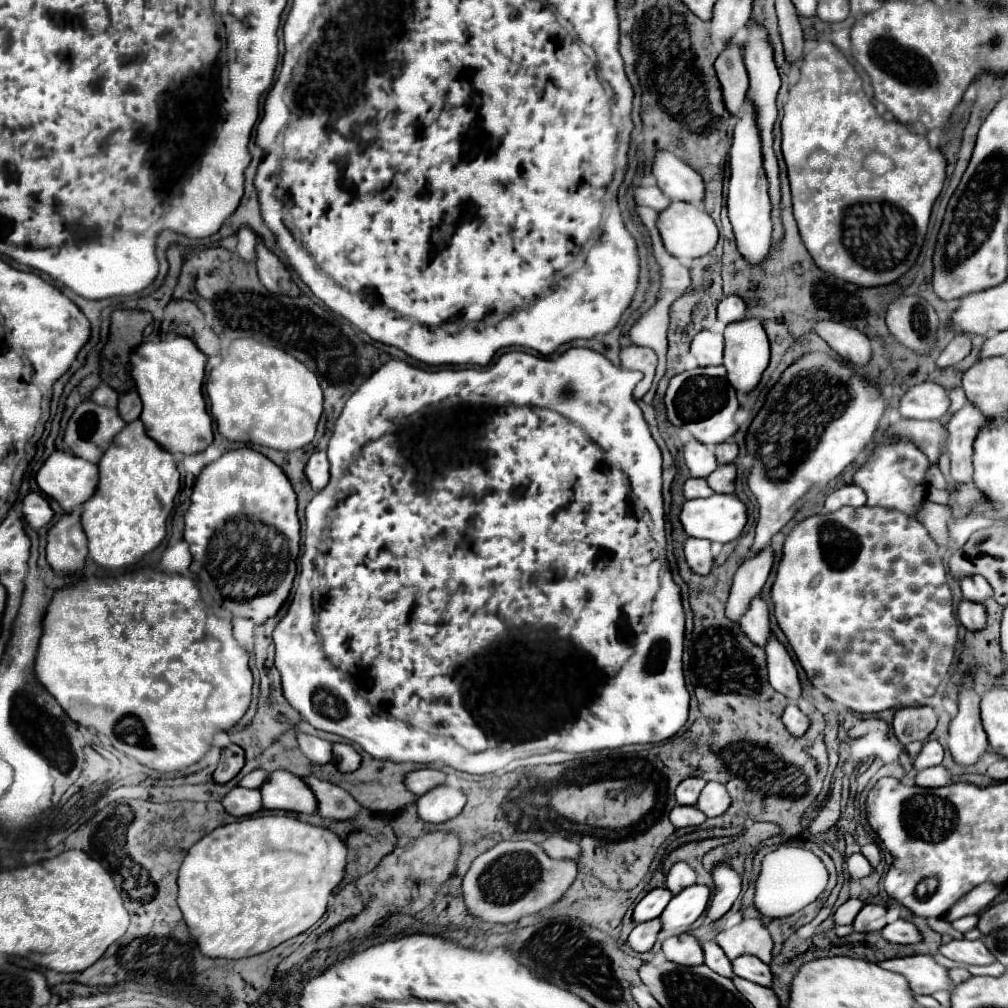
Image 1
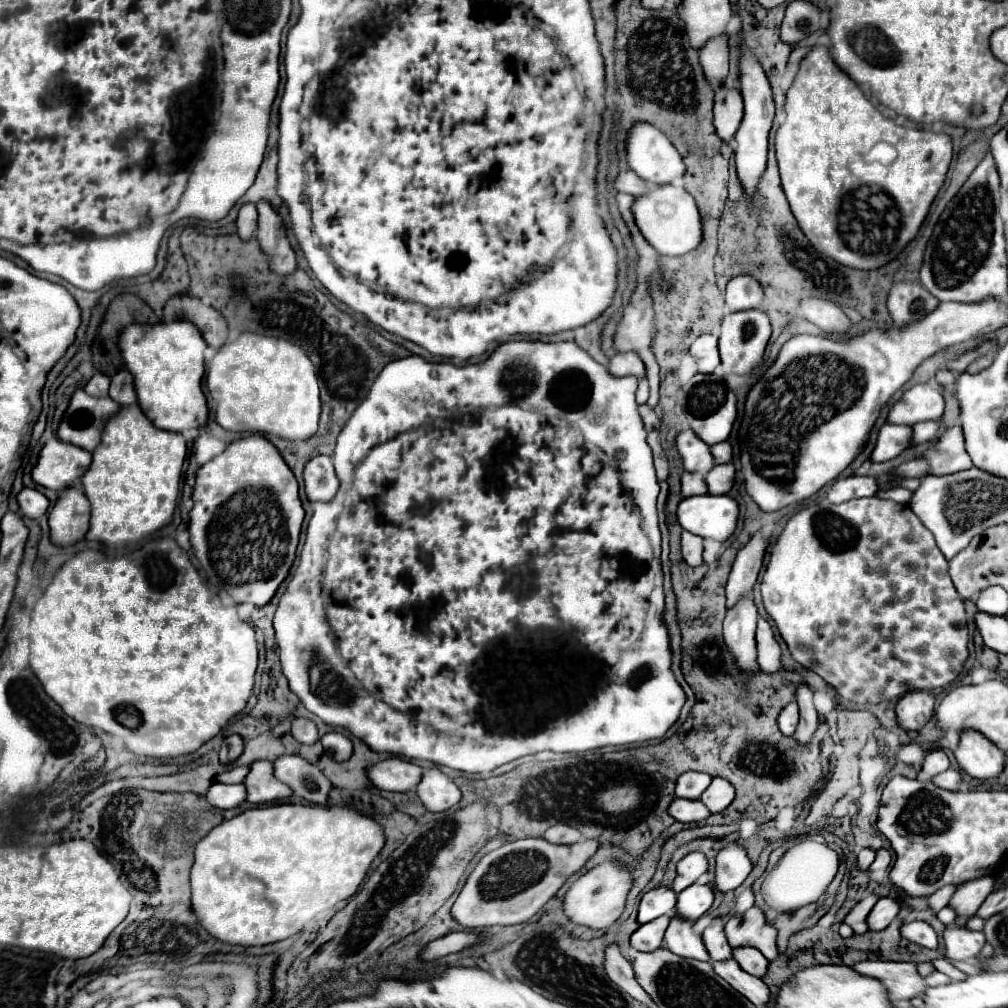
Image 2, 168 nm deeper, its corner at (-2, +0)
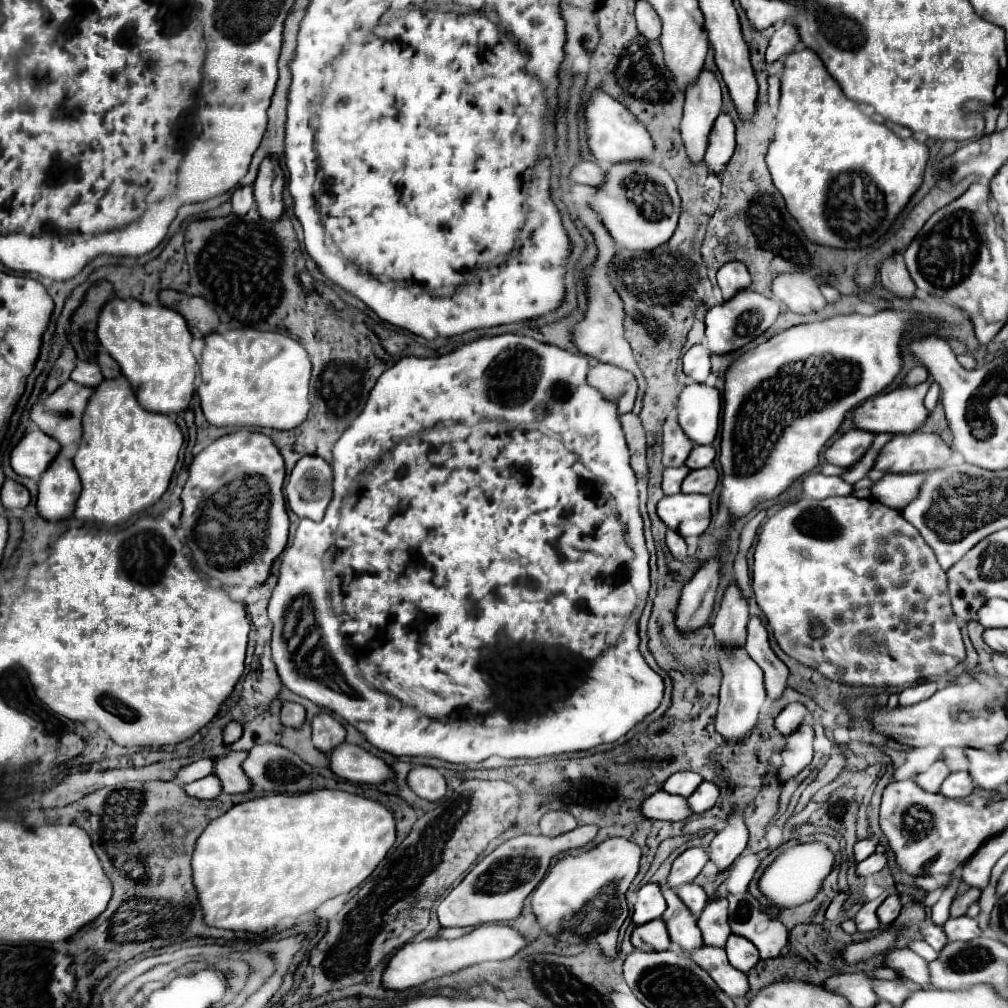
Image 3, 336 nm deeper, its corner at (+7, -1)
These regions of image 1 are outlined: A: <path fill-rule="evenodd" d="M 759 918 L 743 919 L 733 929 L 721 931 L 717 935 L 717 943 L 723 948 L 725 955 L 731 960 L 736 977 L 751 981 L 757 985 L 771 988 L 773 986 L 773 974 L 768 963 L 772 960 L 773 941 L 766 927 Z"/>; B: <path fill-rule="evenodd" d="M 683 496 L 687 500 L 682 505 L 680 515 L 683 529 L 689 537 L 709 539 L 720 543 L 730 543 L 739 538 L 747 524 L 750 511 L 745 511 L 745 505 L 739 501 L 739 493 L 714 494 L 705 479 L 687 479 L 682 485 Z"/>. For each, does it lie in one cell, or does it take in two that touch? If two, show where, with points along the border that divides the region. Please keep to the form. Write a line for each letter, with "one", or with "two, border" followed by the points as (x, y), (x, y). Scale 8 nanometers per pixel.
A: two, border (732, 962), (741, 954), (752, 954), (767, 964)
B: two, border (714, 494), (700, 497), (687, 500)

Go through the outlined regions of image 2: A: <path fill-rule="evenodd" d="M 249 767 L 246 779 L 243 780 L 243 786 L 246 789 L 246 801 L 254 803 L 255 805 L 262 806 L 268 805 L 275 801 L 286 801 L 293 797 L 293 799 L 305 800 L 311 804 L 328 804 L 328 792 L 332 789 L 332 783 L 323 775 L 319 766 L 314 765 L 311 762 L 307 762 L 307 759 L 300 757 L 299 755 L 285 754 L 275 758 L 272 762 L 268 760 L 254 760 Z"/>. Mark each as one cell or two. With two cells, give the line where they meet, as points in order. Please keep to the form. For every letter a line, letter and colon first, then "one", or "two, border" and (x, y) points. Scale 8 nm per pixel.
A: two, border (272, 762), (274, 776), (290, 788), (292, 796)

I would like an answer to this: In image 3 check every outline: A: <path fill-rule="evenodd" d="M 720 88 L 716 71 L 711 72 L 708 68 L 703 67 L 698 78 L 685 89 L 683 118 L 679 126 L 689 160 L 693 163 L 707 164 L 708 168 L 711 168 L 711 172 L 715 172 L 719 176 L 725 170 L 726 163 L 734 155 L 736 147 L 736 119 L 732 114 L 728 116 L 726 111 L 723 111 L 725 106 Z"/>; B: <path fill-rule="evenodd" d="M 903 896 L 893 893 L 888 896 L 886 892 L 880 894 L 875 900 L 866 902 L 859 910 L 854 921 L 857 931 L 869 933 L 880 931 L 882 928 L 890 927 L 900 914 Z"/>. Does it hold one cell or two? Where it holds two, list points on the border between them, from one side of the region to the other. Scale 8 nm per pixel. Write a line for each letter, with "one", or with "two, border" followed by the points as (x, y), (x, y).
A: two, border (722, 110), (714, 120), (707, 135), (707, 145), (702, 161)
B: two, border (887, 895), (875, 911), (877, 920), (882, 927)

